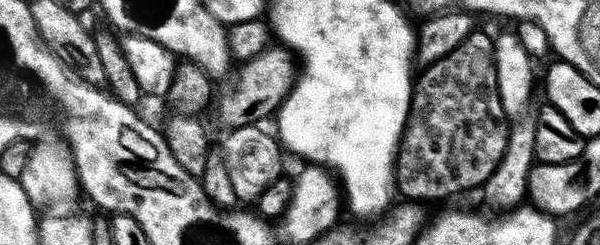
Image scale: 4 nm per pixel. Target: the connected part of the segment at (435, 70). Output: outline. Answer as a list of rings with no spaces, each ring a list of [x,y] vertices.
[[[471,33],[470,36],[434,65],[421,71],[414,88],[414,102],[410,106],[410,121],[406,124],[406,135],[402,137],[402,149],[398,151],[396,186],[403,199],[414,204],[442,202],[469,190],[481,191],[486,182],[500,168],[508,152],[512,122],[500,100],[500,84],[494,59],[493,37]]]

